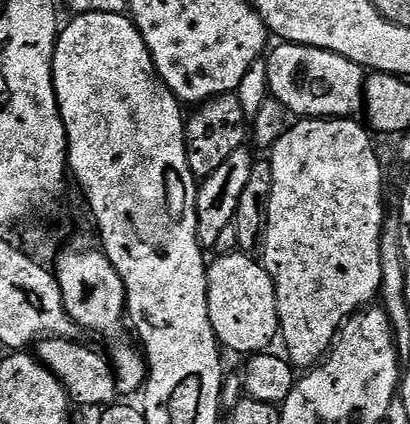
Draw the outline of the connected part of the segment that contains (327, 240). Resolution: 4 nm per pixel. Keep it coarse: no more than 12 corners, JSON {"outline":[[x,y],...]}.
{"outline":[[352,117],[270,150],[262,262],[296,369],[380,294],[384,171]]}

